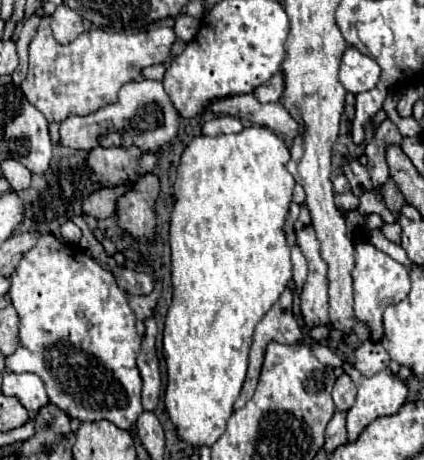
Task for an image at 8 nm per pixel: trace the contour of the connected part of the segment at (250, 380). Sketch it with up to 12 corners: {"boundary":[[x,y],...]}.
{"boundary":[[286,289],[256,325],[248,375],[234,403],[246,405],[254,395],[264,349],[270,341],[300,343],[302,331]]}

